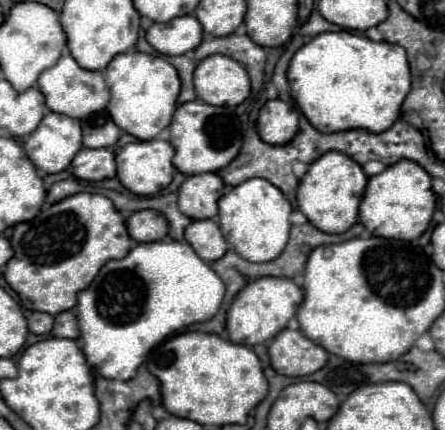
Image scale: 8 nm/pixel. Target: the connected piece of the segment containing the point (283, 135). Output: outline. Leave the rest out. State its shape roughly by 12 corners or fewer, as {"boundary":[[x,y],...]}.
{"boundary":[[268,100],[256,130],[268,144],[286,144],[298,130],[298,112]]}

